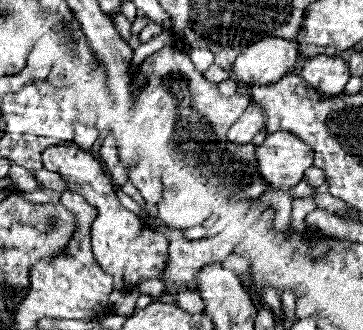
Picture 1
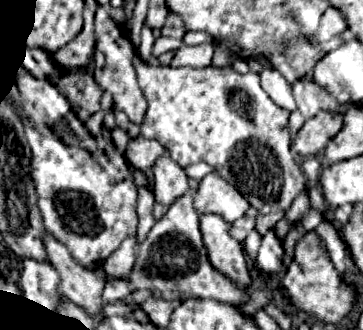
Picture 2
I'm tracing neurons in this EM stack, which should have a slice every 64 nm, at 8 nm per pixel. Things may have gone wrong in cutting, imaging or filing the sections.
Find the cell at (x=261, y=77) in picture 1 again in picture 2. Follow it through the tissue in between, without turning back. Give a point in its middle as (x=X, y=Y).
(x=349, y=73)

